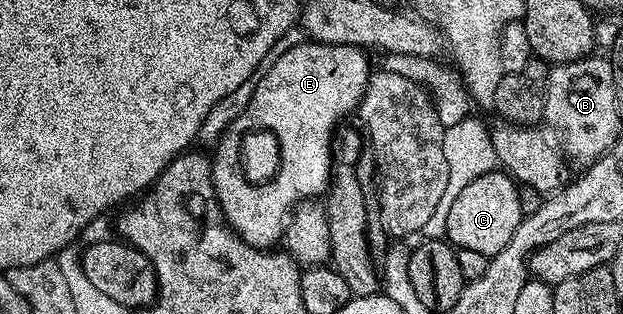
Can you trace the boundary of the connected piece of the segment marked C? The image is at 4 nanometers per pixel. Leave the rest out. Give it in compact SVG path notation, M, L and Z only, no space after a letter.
M497 168L491 170L488 174L471 178L463 184L461 191L456 195L453 206L450 207L450 216L446 216L446 238L447 241L459 249L470 248L474 252L482 252L493 256L501 252L502 248L506 248L521 217L520 186L511 174Z

